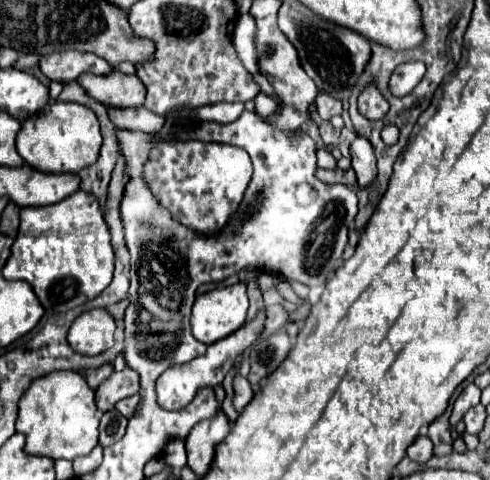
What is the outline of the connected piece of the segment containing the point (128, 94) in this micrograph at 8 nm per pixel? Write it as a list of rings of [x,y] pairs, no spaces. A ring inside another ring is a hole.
[[[114,70],[108,76],[82,74],[78,76],[78,84],[98,102],[108,108],[140,108],[144,106],[146,88],[138,76],[122,74]]]

